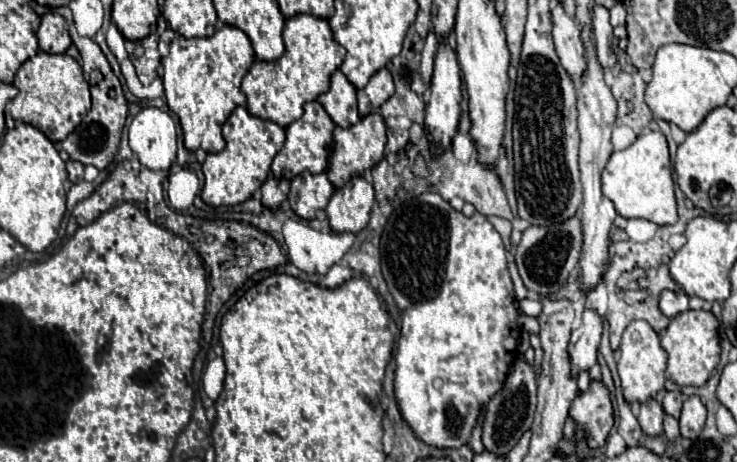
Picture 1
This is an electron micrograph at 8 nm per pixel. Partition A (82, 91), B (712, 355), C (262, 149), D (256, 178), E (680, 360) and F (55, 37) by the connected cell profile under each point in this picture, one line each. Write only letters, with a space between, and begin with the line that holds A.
A
B E
C D
F

